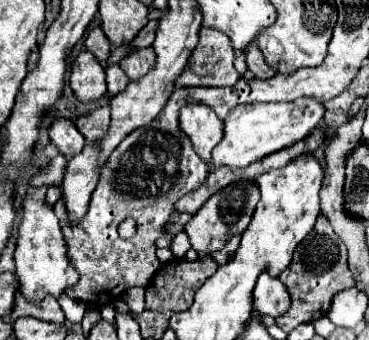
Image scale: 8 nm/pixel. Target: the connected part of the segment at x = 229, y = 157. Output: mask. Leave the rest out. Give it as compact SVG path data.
M301 97L295 103L245 103L245 105L239 105L235 109L231 109L231 115L227 115L227 119L223 121L223 139L215 147L209 165L211 167L225 165L229 169L241 169L241 167L251 165L253 161L263 159L265 155L271 155L285 147L291 147L293 143L301 141L303 137L307 137L311 133L311 129L323 119L323 113L325 113L323 105L311 97Z

